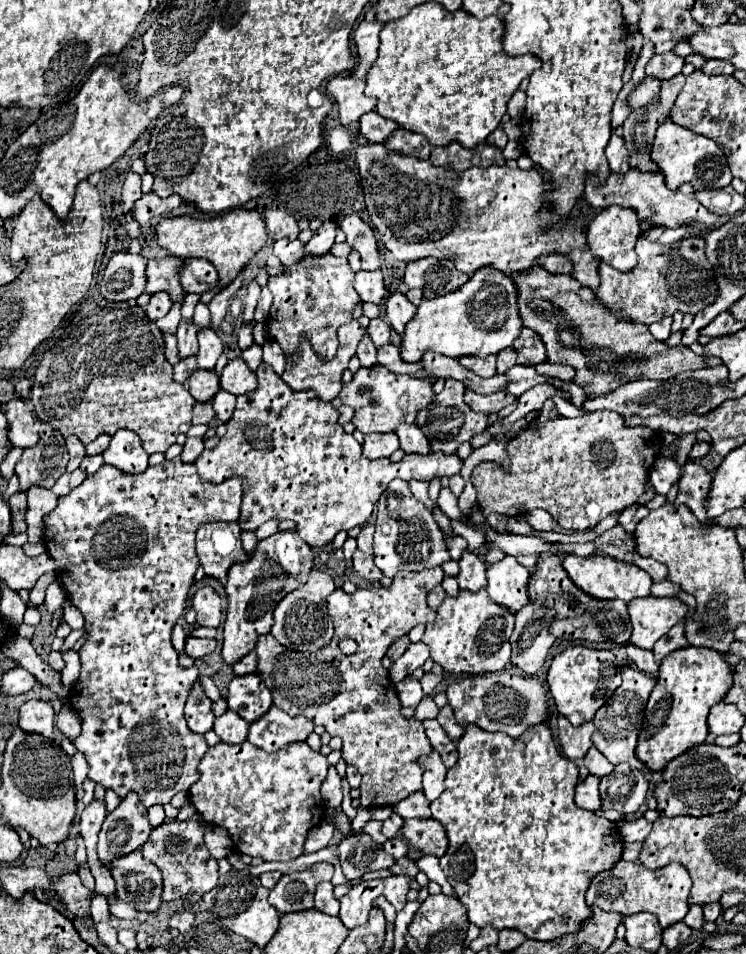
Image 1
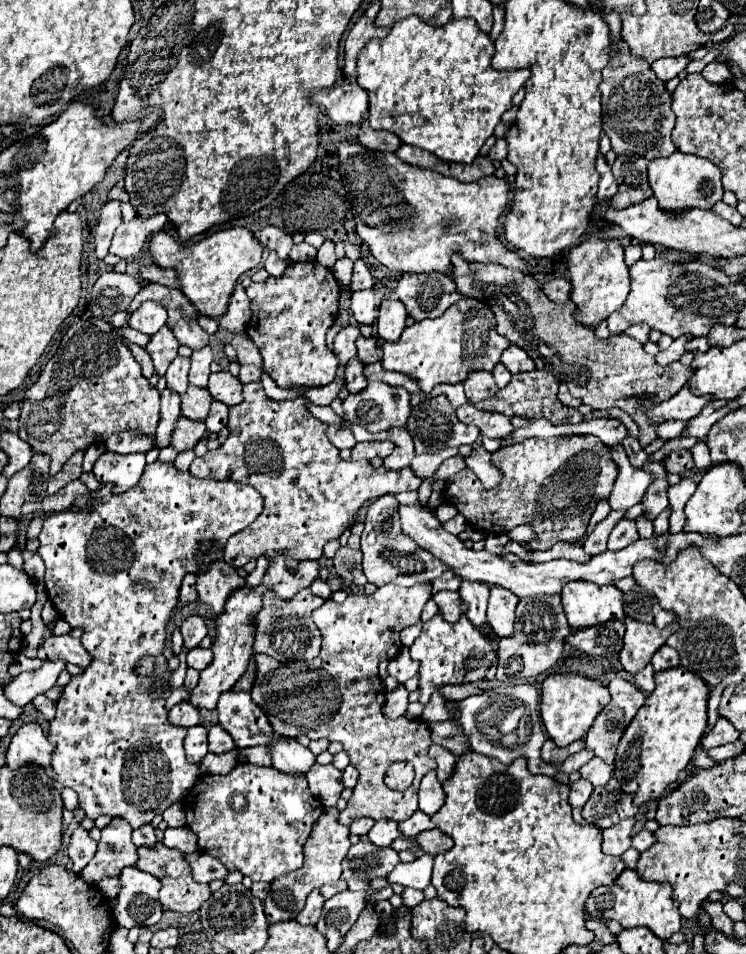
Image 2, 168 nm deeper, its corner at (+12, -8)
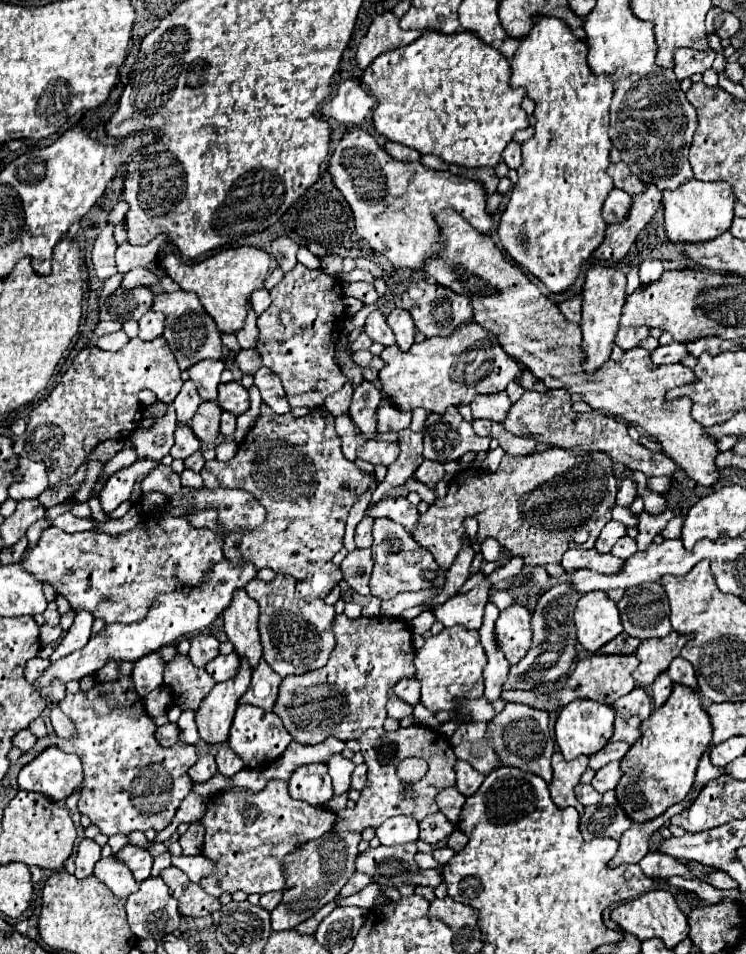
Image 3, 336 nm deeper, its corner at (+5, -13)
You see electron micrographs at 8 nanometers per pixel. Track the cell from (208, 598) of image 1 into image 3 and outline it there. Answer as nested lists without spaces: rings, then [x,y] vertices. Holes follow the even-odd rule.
[[[196,635],[190,641],[190,659],[196,667],[206,667],[214,657],[218,657],[218,639],[212,635]]]

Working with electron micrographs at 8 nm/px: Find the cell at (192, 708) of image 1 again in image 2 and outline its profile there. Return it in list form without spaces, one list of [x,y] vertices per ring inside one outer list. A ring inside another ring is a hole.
[[[191,726],[187,728],[185,738],[185,752],[191,762],[201,762],[207,754],[207,728],[205,726]]]

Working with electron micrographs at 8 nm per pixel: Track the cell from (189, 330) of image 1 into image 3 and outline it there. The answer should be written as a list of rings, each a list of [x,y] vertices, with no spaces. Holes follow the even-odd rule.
[[[188,379],[182,385],[182,391],[178,393],[178,397],[174,399],[174,409],[176,409],[176,417],[178,417],[178,425],[190,425],[190,419],[194,417],[198,405],[202,403],[196,385]]]

